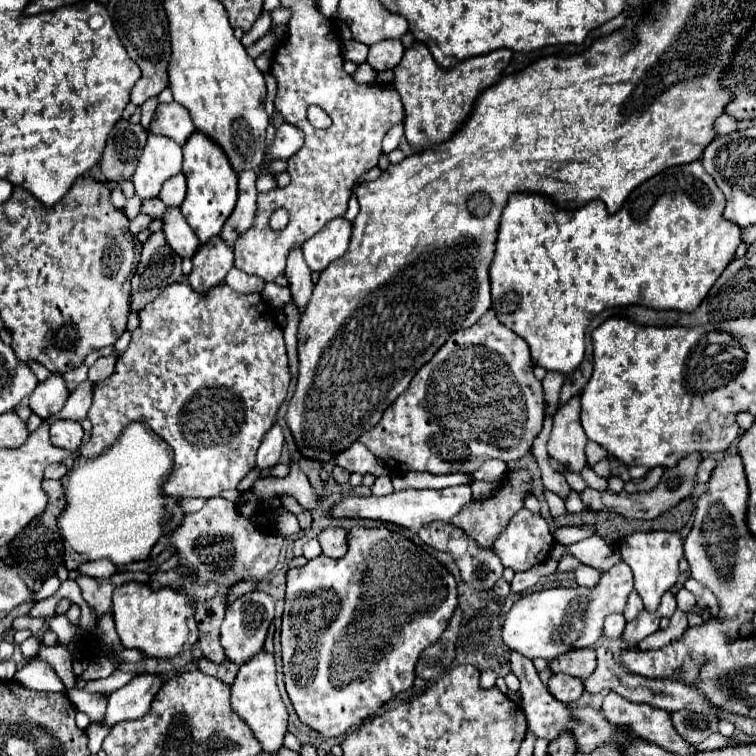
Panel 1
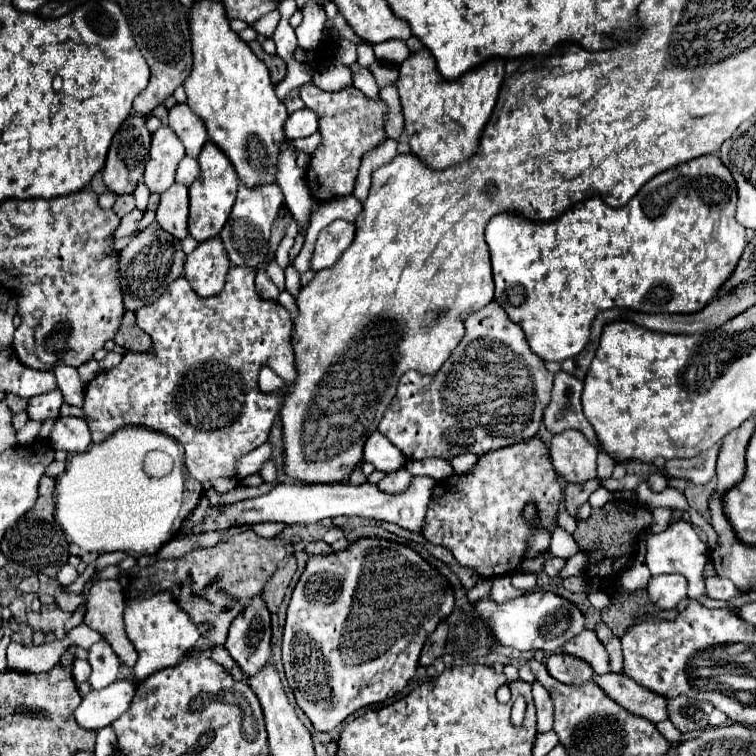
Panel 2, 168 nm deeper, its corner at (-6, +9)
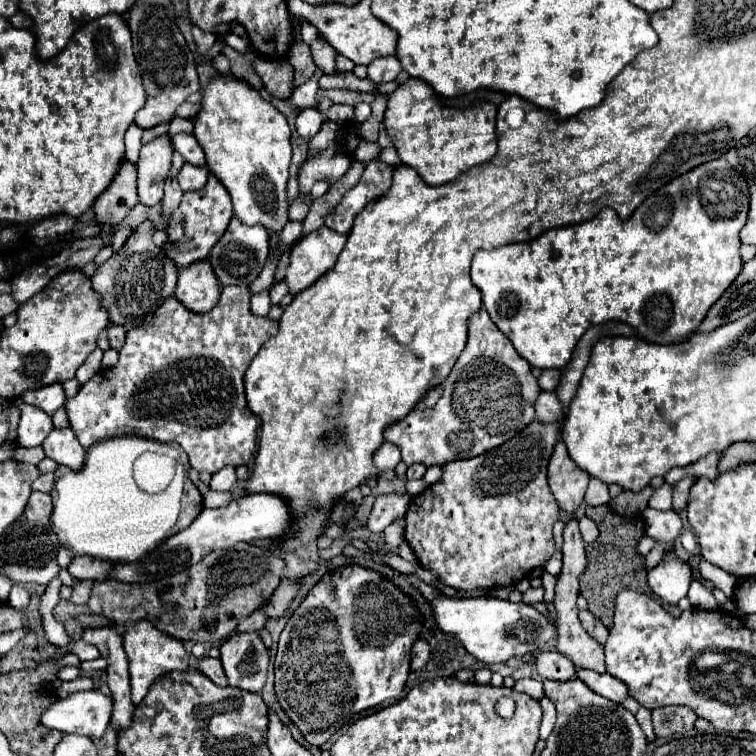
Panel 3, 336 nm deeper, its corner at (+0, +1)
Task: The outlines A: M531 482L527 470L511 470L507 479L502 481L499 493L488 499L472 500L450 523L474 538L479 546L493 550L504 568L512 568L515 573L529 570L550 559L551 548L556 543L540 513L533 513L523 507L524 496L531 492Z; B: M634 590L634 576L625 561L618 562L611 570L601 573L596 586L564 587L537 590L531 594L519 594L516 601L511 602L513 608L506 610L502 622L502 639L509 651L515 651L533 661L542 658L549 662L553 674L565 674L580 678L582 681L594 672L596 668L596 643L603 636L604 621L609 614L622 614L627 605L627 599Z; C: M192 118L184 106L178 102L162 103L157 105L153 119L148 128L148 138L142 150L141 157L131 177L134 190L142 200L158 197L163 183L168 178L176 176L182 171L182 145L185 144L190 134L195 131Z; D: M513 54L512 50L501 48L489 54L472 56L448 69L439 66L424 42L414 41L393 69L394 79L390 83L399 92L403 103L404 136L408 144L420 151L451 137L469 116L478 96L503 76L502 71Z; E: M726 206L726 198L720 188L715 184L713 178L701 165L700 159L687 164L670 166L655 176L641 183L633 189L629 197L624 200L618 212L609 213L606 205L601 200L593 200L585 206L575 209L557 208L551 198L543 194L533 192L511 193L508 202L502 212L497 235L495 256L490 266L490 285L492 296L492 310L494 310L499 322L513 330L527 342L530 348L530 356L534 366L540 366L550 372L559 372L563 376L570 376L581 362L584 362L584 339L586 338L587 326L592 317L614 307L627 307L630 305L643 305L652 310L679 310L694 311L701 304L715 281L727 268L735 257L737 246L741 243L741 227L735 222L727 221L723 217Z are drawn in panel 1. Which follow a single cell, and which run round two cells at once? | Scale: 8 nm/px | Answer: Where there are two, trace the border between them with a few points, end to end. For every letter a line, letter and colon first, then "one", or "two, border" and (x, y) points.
A: two, border (523, 508), (521, 507), (508, 520), (503, 529), (493, 539), (491, 548)
B: two, border (593, 649), (591, 647), (572, 649), (568, 652), (560, 653), (548, 661)
C: two, border (148, 133), (166, 136), (181, 145)
D: one
E: one

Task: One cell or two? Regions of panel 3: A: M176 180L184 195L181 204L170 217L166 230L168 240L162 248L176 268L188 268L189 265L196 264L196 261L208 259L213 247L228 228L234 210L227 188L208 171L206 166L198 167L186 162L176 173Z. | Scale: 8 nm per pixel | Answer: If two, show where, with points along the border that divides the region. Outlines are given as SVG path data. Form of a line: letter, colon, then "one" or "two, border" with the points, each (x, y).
A: two, border (210, 172), (201, 188), (184, 193)

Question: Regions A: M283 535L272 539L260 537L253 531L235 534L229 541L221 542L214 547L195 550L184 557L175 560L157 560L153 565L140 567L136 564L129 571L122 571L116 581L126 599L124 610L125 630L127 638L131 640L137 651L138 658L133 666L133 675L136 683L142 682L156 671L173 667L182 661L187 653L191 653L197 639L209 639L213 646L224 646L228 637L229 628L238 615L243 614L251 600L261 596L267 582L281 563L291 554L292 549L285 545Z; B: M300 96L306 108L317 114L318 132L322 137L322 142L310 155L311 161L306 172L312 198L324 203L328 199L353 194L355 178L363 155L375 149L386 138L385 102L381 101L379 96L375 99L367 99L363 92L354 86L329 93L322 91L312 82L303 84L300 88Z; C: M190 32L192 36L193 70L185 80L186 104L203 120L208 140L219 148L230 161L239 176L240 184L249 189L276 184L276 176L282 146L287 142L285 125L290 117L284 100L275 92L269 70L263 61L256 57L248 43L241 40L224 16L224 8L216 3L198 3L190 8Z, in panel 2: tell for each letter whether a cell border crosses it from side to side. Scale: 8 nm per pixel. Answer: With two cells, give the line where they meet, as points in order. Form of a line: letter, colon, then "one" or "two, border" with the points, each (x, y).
A: two, border (126, 600), (142, 599), (166, 591), (190, 619), (201, 638)
B: one
C: one

